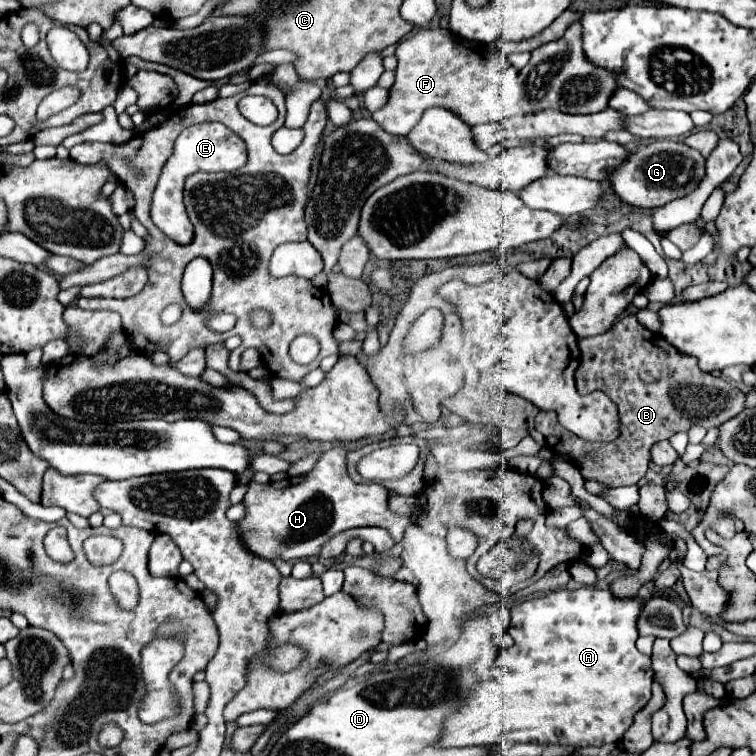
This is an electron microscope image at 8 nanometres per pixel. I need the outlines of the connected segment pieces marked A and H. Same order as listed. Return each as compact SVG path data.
M578 588L578 590L556 590L556 592L548 592L542 598L534 598L534 600L526 600L518 606L512 608L512 638L514 638L514 646L500 650L494 666L480 678L478 686L468 694L464 706L460 706L450 718L446 718L444 722L444 732L440 738L440 746L444 748L452 748L452 746L498 746L502 742L536 742L536 744L568 744L568 746L602 746L602 744L616 744L622 740L624 732L628 730L628 726L634 720L634 714L638 710L642 710L650 696L652 696L652 680L654 680L654 672L652 672L652 660L644 654L640 654L636 650L636 620L640 616L640 608L646 604L646 600L642 598L616 598L610 592L602 592L600 588Z
M332 448L320 456L316 462L316 468L308 476L300 476L300 484L292 484L290 478L284 478L280 482L268 482L268 484L248 484L248 492L244 496L244 506L246 506L246 518L238 522L240 534L244 544L248 546L250 552L258 554L260 558L274 560L276 556L284 560L298 560L298 558L308 558L308 556L318 556L320 546L330 540L334 534L356 528L360 524L366 526L380 526L386 528L394 542L402 540L404 528L410 522L408 516L396 516L388 510L388 490L376 482L364 482L364 484L354 484L346 472L346 450L344 448Z

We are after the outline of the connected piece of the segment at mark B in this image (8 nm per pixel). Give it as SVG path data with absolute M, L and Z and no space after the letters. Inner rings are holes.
M626 316L626 318L618 320L604 334L578 340L578 348L580 348L580 366L576 368L576 390L580 394L590 394L594 390L602 390L618 404L620 422L622 422L620 440L616 440L612 444L588 444L588 442L572 436L572 432L564 430L556 418L556 412L544 412L544 410L540 410L536 416L536 430L546 438L546 446L554 454L568 458L582 472L582 476L586 480L598 480L612 488L638 484L638 480L642 480L648 470L650 448L658 440L666 440L676 432L688 432L690 426L694 426L694 424L700 424L704 428L720 426L726 420L740 414L744 408L746 396L736 386L732 386L730 382L726 382L718 376L702 372L698 368L694 356L684 356L682 352L676 352L676 348L672 348L672 344L668 344L660 334L646 330L636 320L636 316Z

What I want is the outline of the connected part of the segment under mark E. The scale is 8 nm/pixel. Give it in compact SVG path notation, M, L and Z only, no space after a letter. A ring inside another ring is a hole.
M204 122L204 124L194 124L194 126L186 128L178 136L178 140L174 144L174 154L164 164L158 186L154 190L154 196L152 196L152 220L154 220L154 224L164 234L168 234L172 240L176 240L178 244L188 244L194 236L194 228L192 228L192 222L189 220L183 202L184 180L190 174L200 172L200 170L232 172L232 170L238 170L240 166L244 166L246 160L248 160L248 152L246 152L244 140L240 140L240 136L236 136L224 124Z

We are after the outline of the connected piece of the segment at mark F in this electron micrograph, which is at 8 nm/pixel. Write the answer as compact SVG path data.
M422 28L414 36L402 40L396 48L398 68L396 82L390 88L386 106L376 110L372 118L390 134L406 136L424 110L442 106L458 114L466 124L500 122L502 118L520 114L518 102L524 96L516 80L516 70L506 62L494 44L480 44L452 36L448 28Z

